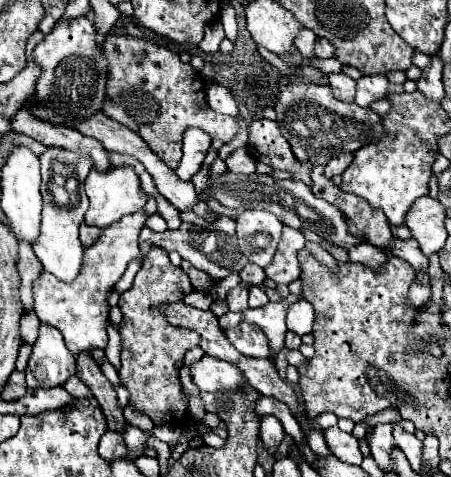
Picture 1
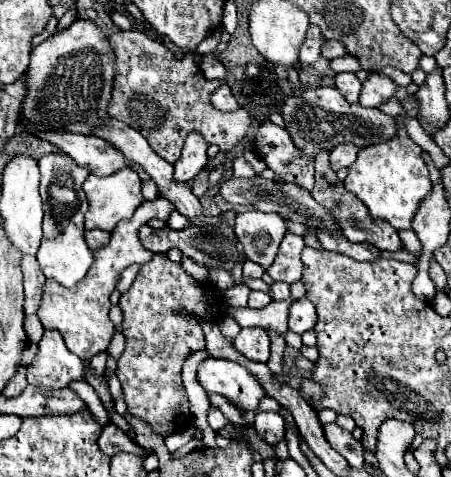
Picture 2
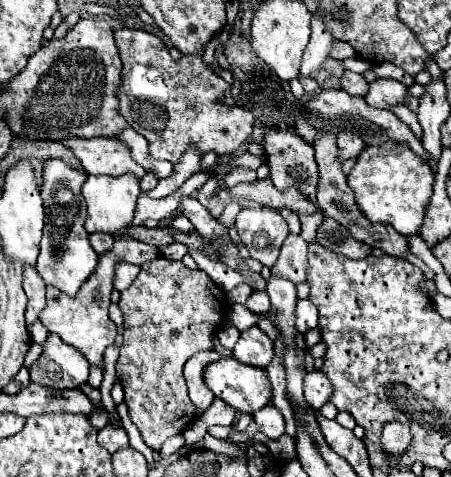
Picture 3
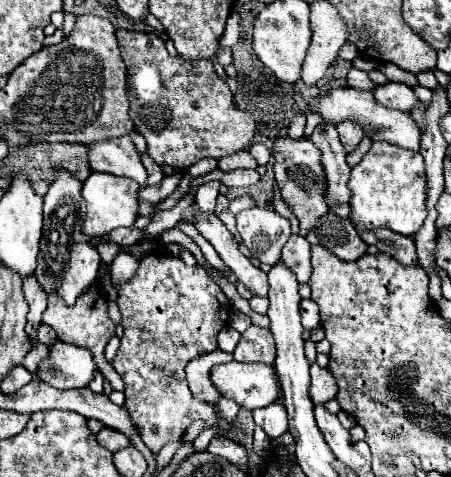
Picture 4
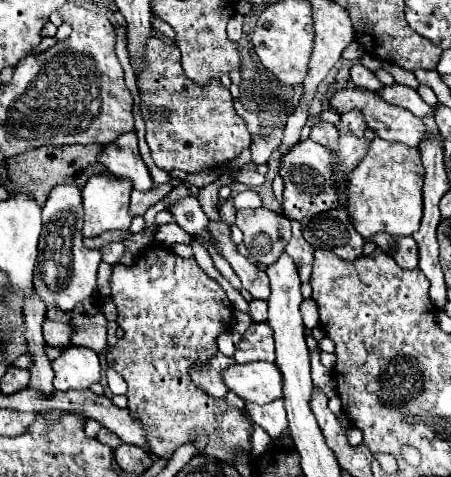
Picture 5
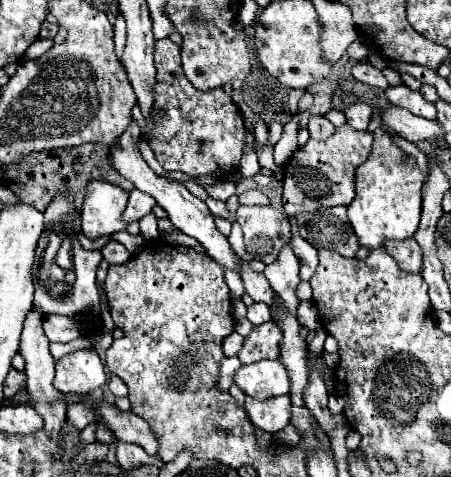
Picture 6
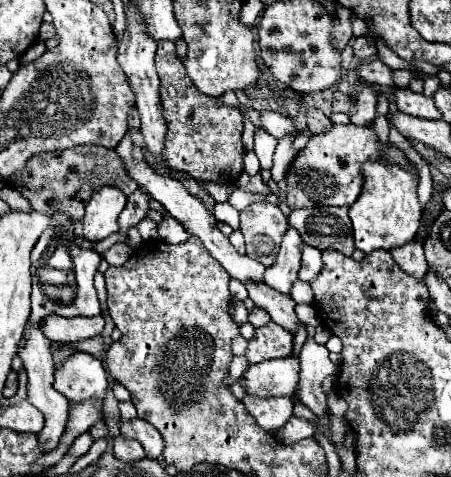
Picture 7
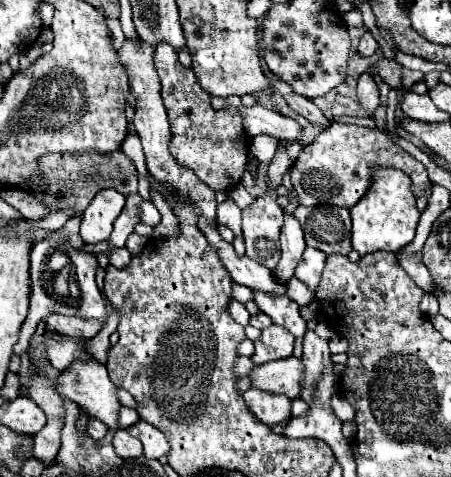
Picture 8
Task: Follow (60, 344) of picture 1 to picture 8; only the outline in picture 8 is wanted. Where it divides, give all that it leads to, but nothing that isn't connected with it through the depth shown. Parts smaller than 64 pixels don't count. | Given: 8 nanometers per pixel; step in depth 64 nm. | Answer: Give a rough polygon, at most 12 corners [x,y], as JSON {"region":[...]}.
{"region":[[76,360],[56,386],[108,426],[112,443],[120,402],[106,366]]}

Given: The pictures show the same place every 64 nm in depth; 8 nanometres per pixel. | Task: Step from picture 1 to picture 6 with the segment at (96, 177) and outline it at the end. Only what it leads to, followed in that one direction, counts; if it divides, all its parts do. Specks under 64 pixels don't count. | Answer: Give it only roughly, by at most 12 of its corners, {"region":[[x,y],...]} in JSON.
{"region":[[92,180],[80,210],[84,236],[124,230],[128,192]]}

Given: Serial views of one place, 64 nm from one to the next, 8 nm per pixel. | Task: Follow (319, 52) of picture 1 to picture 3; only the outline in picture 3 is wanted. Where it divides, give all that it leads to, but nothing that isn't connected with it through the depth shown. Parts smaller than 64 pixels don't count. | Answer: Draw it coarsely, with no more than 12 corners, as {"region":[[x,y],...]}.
{"region":[[336,42],[330,56],[336,60],[352,58],[356,52],[350,44]]}

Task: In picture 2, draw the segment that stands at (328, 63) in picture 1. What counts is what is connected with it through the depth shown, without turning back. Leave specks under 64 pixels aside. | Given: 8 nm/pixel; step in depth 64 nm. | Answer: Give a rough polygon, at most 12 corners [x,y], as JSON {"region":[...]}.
{"region":[[352,56],[330,60],[332,72],[358,72],[360,64]]}

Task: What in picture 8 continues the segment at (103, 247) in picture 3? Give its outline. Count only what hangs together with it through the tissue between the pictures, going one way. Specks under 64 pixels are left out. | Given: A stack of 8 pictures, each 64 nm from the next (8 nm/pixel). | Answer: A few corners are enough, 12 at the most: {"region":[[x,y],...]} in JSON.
{"region":[[126,248],[110,250],[108,258],[112,266],[128,266],[130,252]]}

